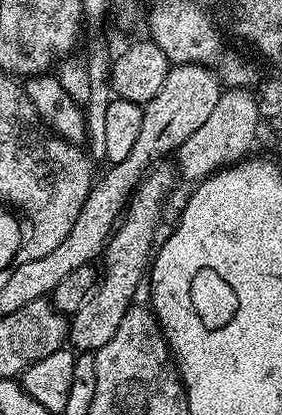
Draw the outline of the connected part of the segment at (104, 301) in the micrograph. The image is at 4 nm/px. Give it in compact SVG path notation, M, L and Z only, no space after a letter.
M160 161L143 176L137 189L131 192L125 214L103 248L101 264L103 263L104 271L101 271L101 278L96 282L95 290L87 296L85 305L81 305L81 309L77 309L77 313L69 319L69 340L71 339L72 343L70 346L76 352L100 351L111 340L113 333L117 333L121 320L133 305L137 283L143 275L148 274L149 264L153 259L155 230L159 227L163 202L170 197L171 190L175 187L175 179L177 180L176 168L172 164L170 167L169 164L170 162Z

